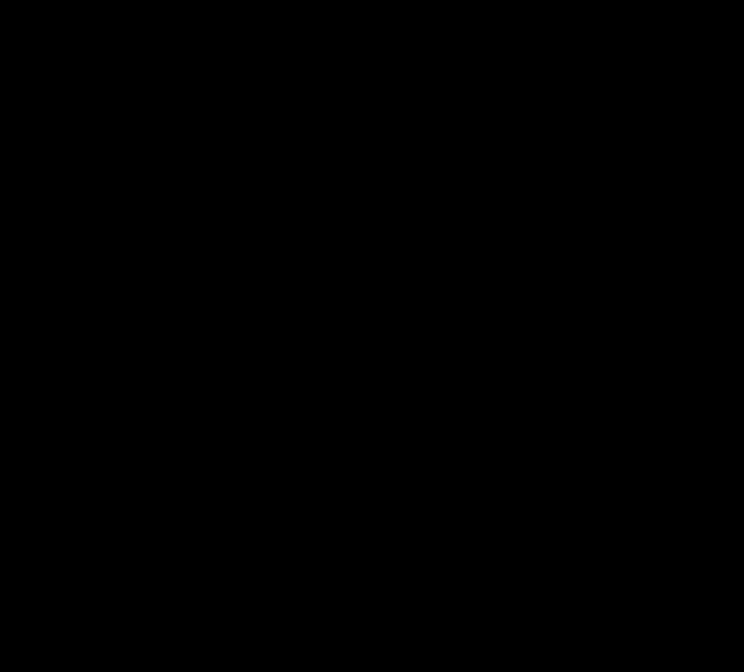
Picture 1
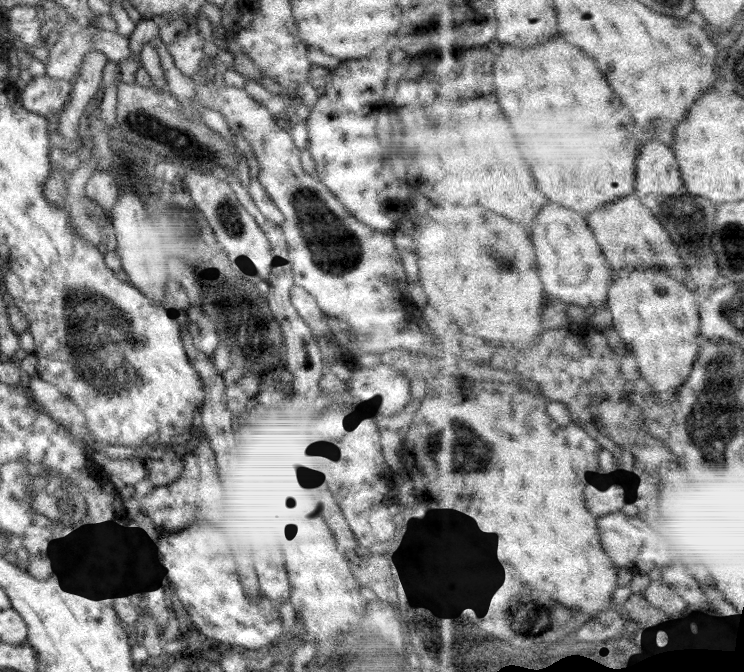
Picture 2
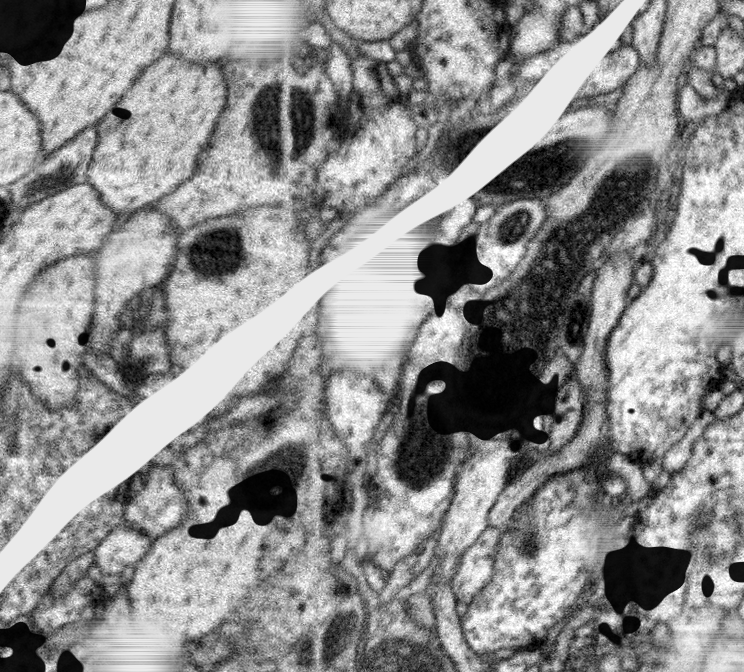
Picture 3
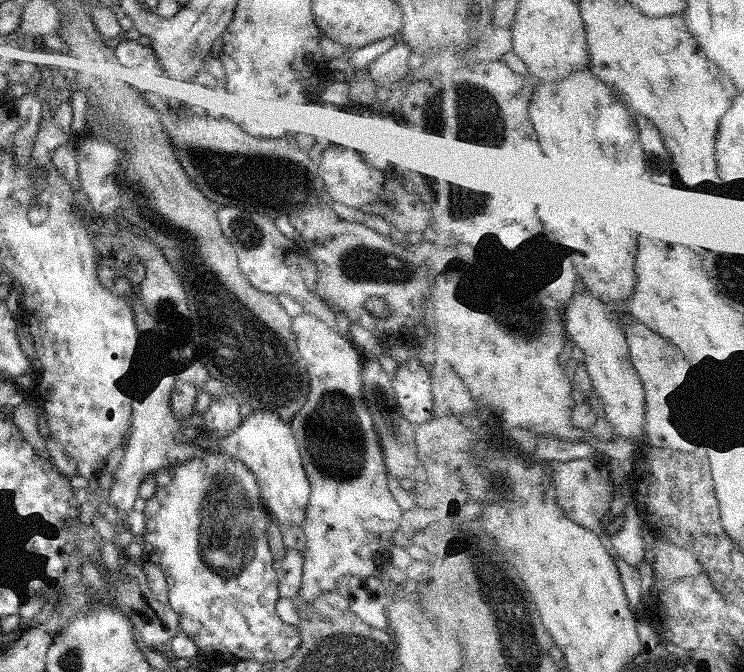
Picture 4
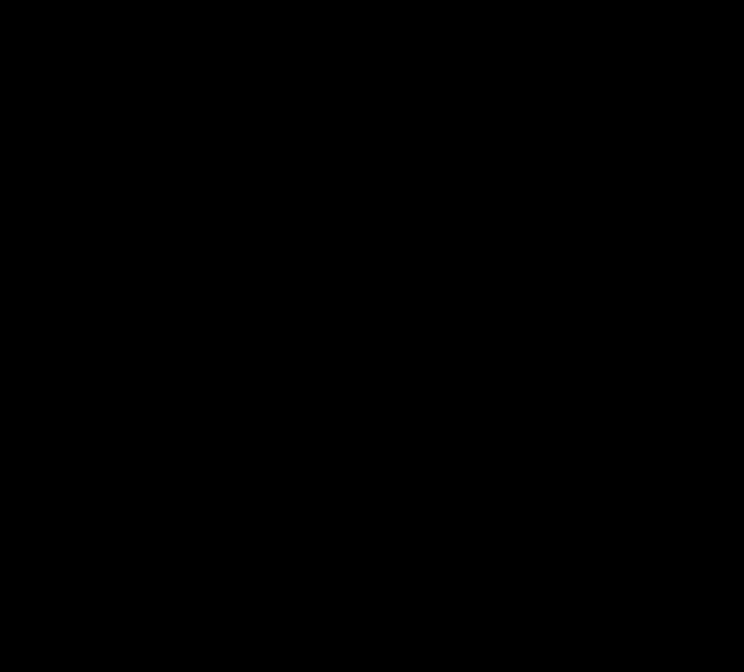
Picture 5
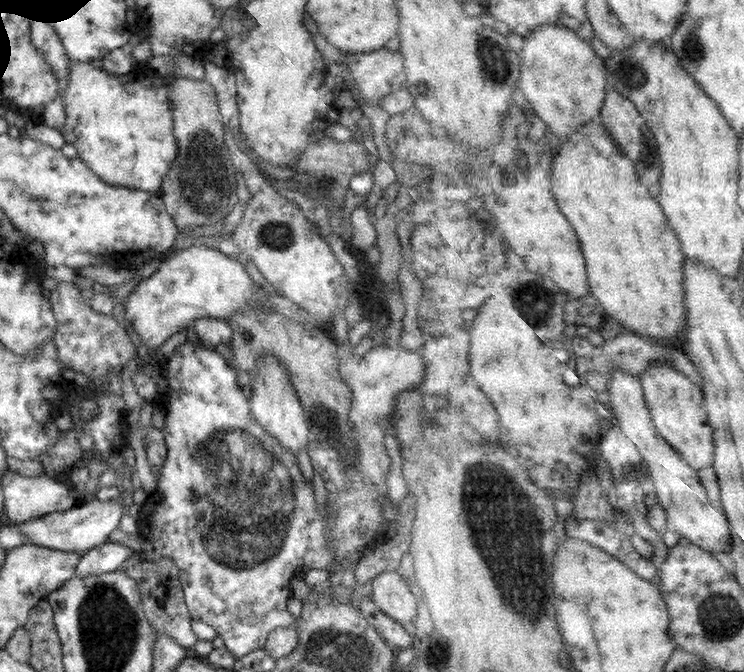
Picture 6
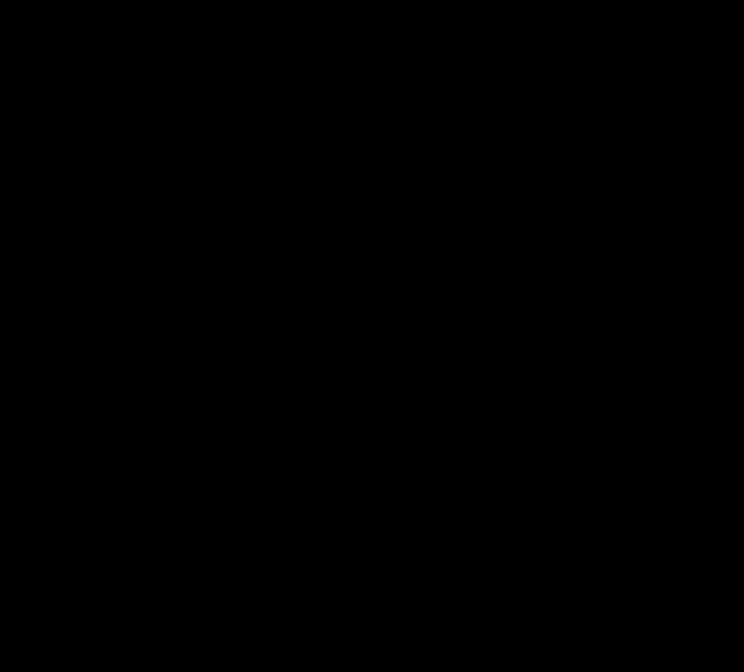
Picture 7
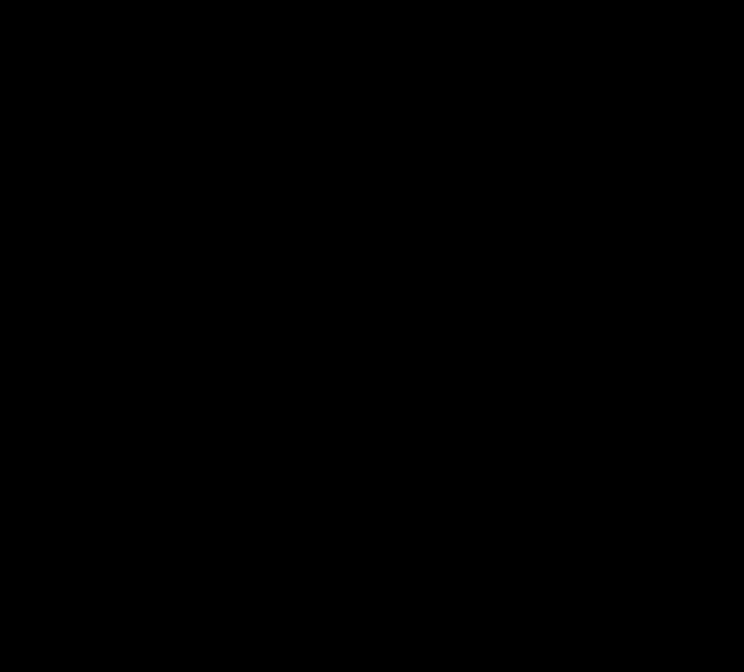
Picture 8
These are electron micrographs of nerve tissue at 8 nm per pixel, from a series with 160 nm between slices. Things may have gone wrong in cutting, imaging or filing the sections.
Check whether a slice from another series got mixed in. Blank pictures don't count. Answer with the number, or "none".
none

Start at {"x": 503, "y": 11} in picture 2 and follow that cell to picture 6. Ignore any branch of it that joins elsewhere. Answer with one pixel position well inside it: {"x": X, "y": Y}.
{"x": 567, "y": 82}

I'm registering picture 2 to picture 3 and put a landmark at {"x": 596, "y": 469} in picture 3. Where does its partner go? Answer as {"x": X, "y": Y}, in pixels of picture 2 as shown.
{"x": 159, "y": 456}

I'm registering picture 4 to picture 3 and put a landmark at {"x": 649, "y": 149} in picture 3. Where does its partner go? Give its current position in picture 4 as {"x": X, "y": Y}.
{"x": 102, "y": 145}

